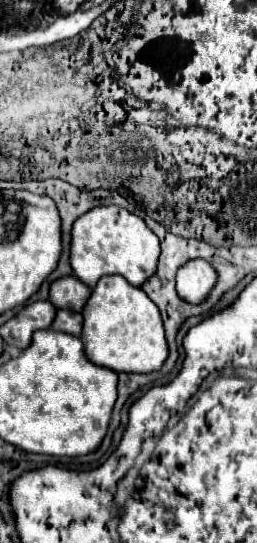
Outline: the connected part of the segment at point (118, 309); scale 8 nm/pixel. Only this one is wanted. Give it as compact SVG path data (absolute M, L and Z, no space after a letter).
M105 276L93 288L91 298L83 310L83 334L85 354L93 364L111 368L115 372L129 374L149 374L161 370L169 356L169 346L165 340L161 312L149 296L127 284L123 276Z

